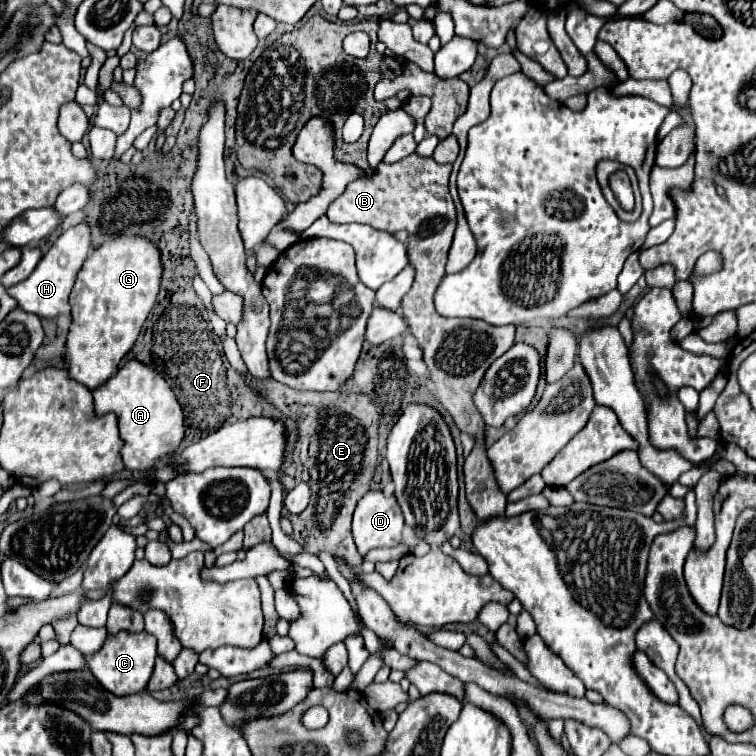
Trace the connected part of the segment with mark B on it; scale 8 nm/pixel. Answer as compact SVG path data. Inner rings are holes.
M417 153L387 165L379 163L375 171L347 185L341 197L329 205L327 217L331 223L363 223L385 231L409 231L409 263L415 267L417 277L411 291L403 297L401 311L409 323L411 333L423 345L423 359L431 369L431 381L435 383L437 399L451 411L457 427L463 433L475 437L471 457L465 459L465 485L467 499L475 509L479 521L493 515L503 515L507 497L499 491L499 483L493 467L487 459L485 447L485 421L477 407L473 407L473 391L481 385L481 379L489 365L511 349L515 343L515 325L493 327L491 323L477 319L449 319L437 315L433 307L433 295L441 277L445 277L445 259L453 241L455 231L455 205L449 195L449 173L451 165L437 163L433 157L421 157Z

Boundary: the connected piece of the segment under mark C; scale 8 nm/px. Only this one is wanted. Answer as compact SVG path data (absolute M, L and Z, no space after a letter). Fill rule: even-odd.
M121 631L121 635L107 635L103 647L87 657L87 665L95 679L115 695L131 695L141 693L147 687L147 681L153 673L157 657L157 639L147 631L139 631L137 635L129 635L129 631Z

